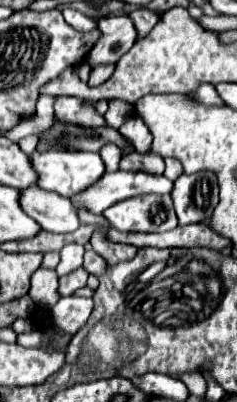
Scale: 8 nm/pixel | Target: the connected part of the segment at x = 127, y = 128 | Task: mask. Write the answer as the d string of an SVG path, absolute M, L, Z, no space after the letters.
M134 115L118 131L122 133L124 139L128 139L132 143L136 153L150 153L150 149L152 149L152 145L150 145L150 131L146 129L144 121L138 115Z

